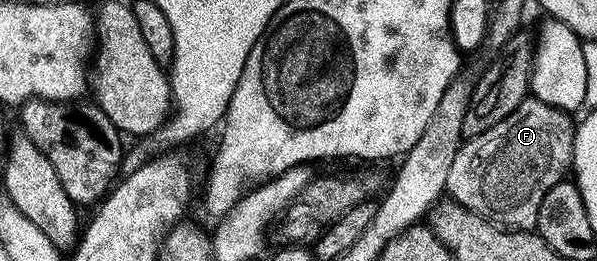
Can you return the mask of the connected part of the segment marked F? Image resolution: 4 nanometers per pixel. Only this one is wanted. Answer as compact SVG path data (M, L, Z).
M526 96L487 132L462 141L445 185L448 197L502 228L532 231L543 196L566 177L573 165L575 122L566 111Z

